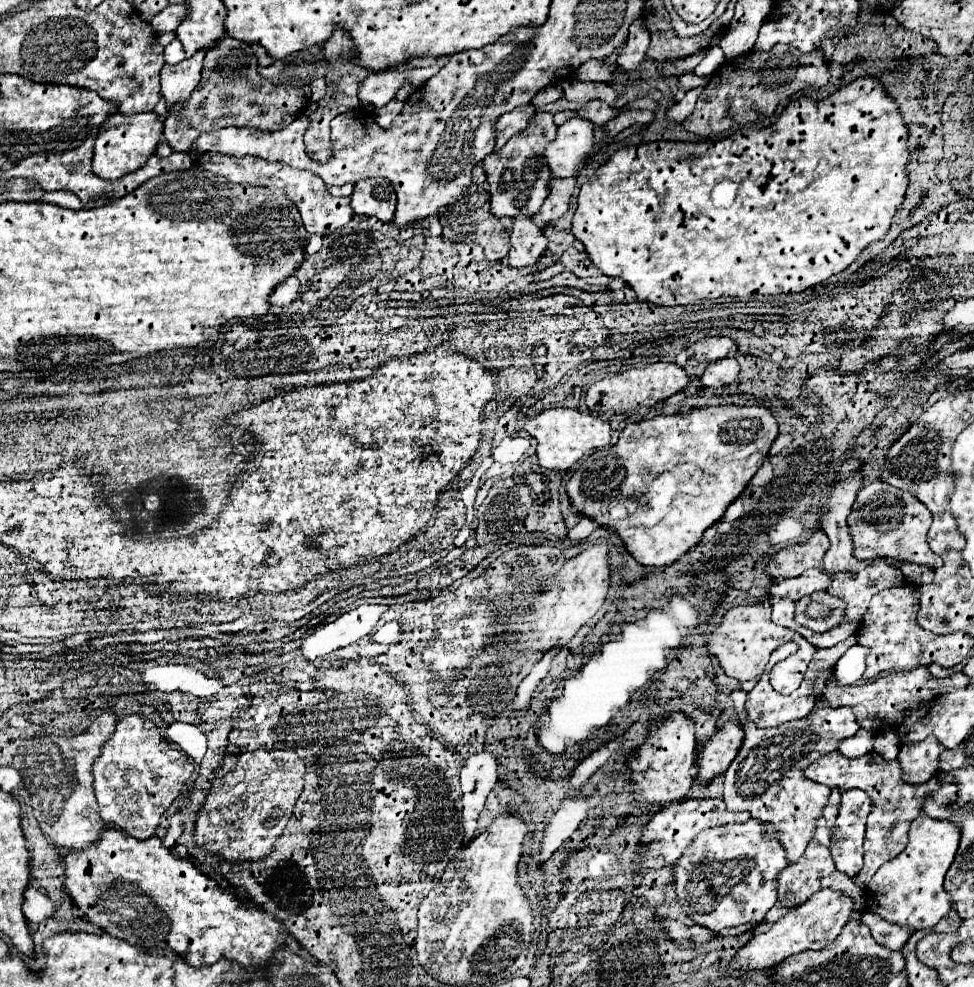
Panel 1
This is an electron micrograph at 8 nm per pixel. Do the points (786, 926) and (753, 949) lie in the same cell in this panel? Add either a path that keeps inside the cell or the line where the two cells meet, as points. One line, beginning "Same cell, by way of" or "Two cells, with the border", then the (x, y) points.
Same cell, by way of (768, 939)

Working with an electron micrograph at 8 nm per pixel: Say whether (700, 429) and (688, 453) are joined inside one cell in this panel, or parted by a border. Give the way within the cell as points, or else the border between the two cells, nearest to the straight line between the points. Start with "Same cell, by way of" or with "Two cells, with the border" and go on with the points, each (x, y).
Same cell, by way of (694, 442)

